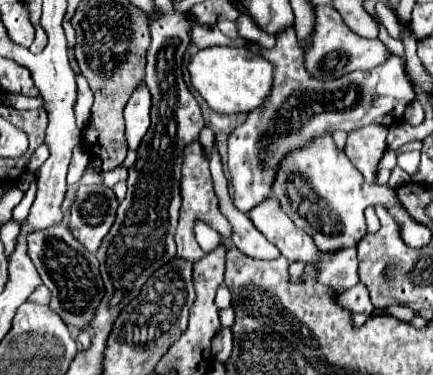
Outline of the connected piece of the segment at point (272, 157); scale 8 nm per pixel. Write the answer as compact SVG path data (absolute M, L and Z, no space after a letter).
M294 26L276 34L274 48L256 46L264 58L274 62L276 82L268 102L264 102L260 110L248 114L246 122L240 124L228 140L228 170L232 174L238 210L252 210L272 196L278 166L290 150L298 150L336 130L350 134L368 124L392 126L414 100L414 90L404 74L400 56L392 56L384 66L370 72L352 72L334 82L320 82L304 70L304 56L296 42Z

